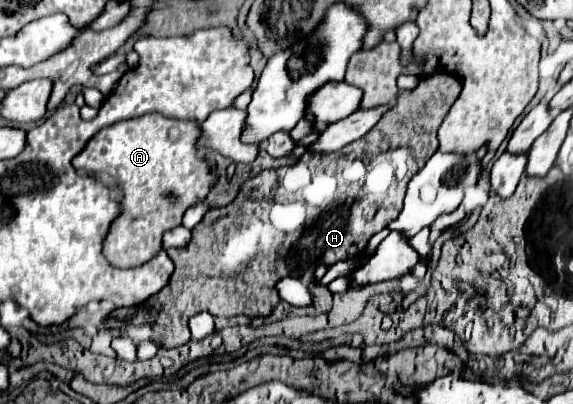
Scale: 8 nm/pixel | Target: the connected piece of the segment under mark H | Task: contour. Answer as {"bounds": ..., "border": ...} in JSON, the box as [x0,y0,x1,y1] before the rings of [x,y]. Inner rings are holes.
{"bounds":[109,74,461,348],"border":[[[451,74],[427,76],[419,82],[415,90],[401,92],[395,100],[395,108],[383,114],[381,120],[375,124],[375,128],[371,128],[371,132],[367,132],[367,136],[363,136],[361,140],[349,144],[341,152],[329,154],[305,152],[294,165],[286,167],[286,174],[281,182],[286,189],[286,202],[273,204],[273,192],[277,184],[271,182],[271,172],[261,172],[257,178],[245,182],[231,204],[223,208],[213,208],[203,216],[203,220],[193,228],[193,238],[185,248],[169,250],[169,256],[175,264],[175,272],[169,284],[143,304],[131,308],[115,308],[109,314],[109,320],[127,322],[139,310],[151,310],[155,312],[153,330],[161,334],[159,336],[161,346],[177,348],[191,338],[189,318],[193,318],[201,310],[225,318],[237,314],[269,316],[271,310],[279,304],[279,296],[275,288],[279,280],[287,276],[301,278],[307,270],[313,272],[321,264],[329,268],[339,260],[361,258],[365,254],[371,236],[375,236],[379,230],[383,230],[389,222],[393,222],[399,216],[403,208],[407,182],[411,180],[411,176],[415,176],[415,172],[419,172],[419,168],[423,168],[427,156],[431,156],[431,152],[437,150],[437,128],[443,122],[443,116],[451,108],[453,100],[459,96],[459,92],[461,92],[461,80],[457,76]],[[361,164],[365,166],[365,174],[361,178],[343,180],[343,172],[347,168],[357,168]]]}

